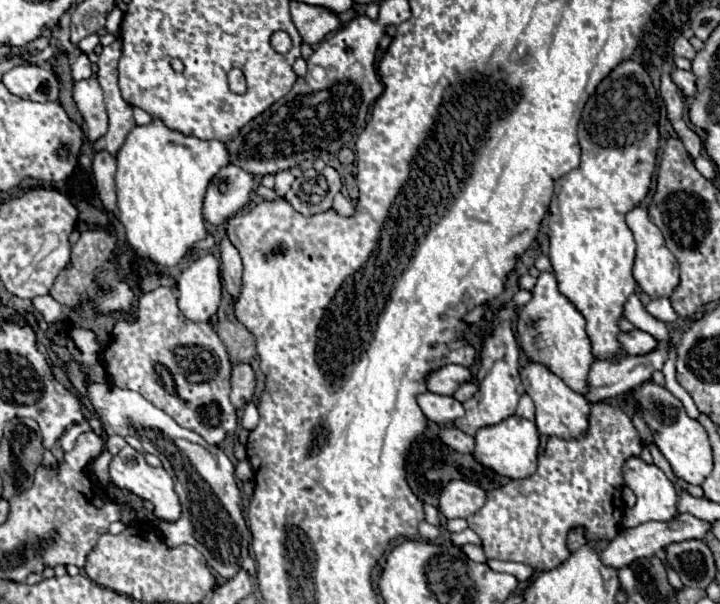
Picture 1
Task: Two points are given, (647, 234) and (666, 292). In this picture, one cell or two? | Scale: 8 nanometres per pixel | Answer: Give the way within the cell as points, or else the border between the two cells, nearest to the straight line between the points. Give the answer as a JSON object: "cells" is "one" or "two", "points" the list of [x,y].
{"cells":"one","points":[[649,261]]}

